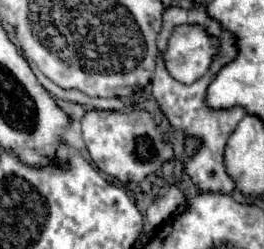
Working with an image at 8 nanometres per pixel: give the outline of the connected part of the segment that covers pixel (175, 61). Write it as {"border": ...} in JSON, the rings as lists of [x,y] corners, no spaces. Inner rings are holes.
{"border":[[[177,27],[165,59],[169,65],[169,73],[181,83],[197,81],[211,63],[211,57],[217,53],[217,41],[209,37],[201,27]]]}

